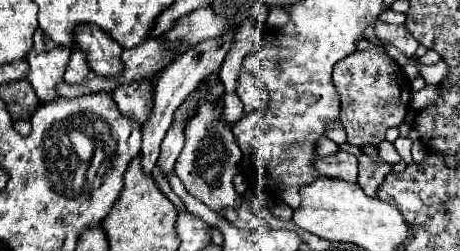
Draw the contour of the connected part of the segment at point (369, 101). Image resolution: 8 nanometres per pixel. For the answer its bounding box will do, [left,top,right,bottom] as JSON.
[333,44,411,148]

